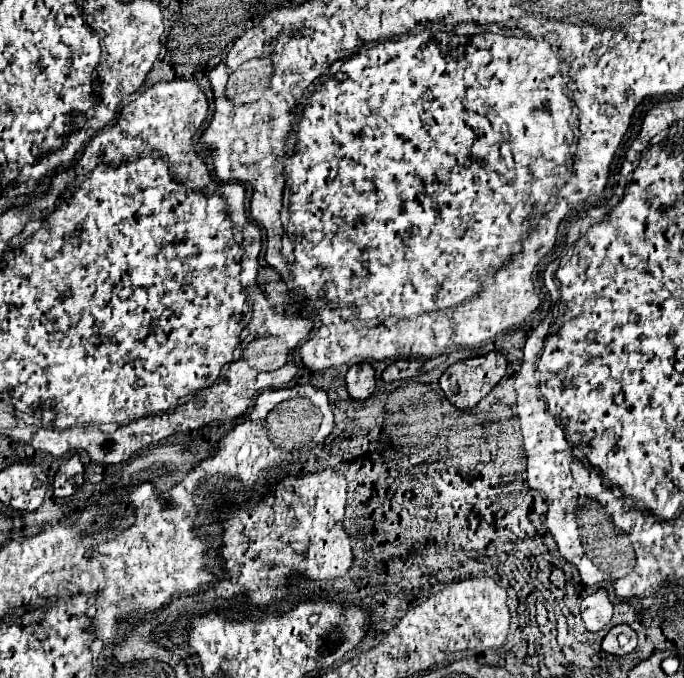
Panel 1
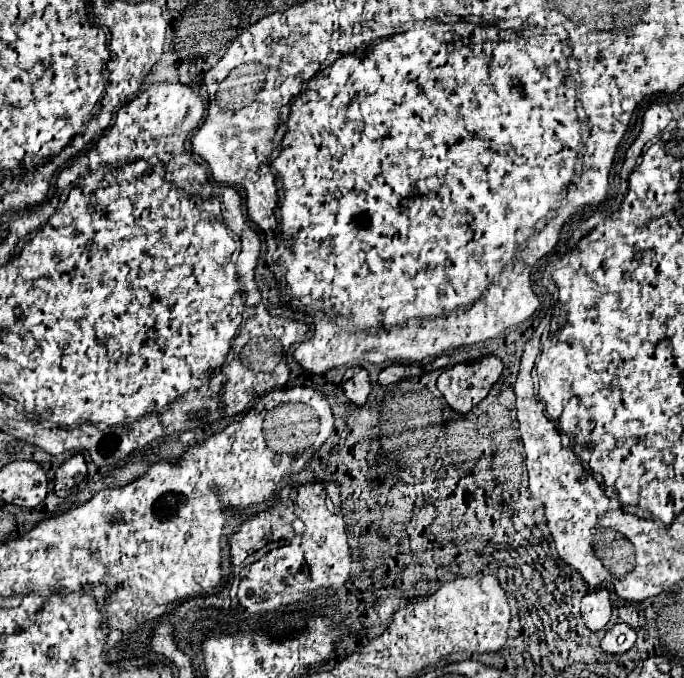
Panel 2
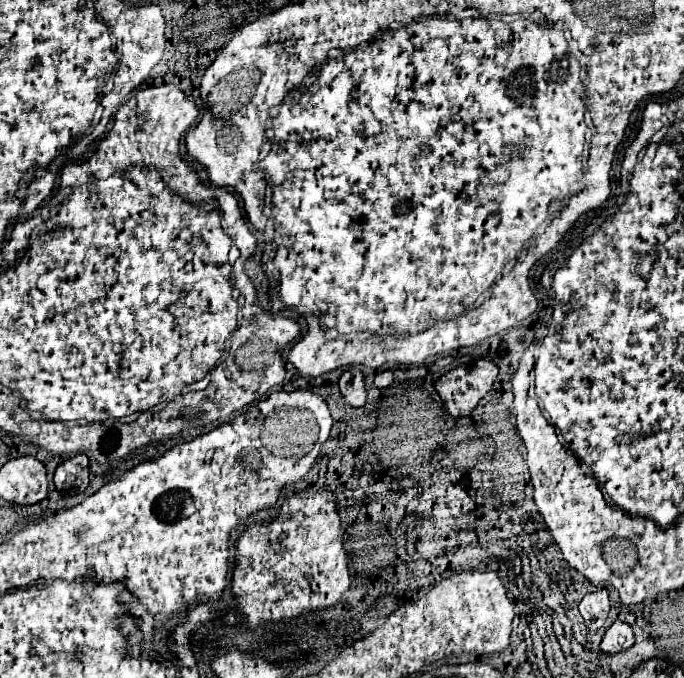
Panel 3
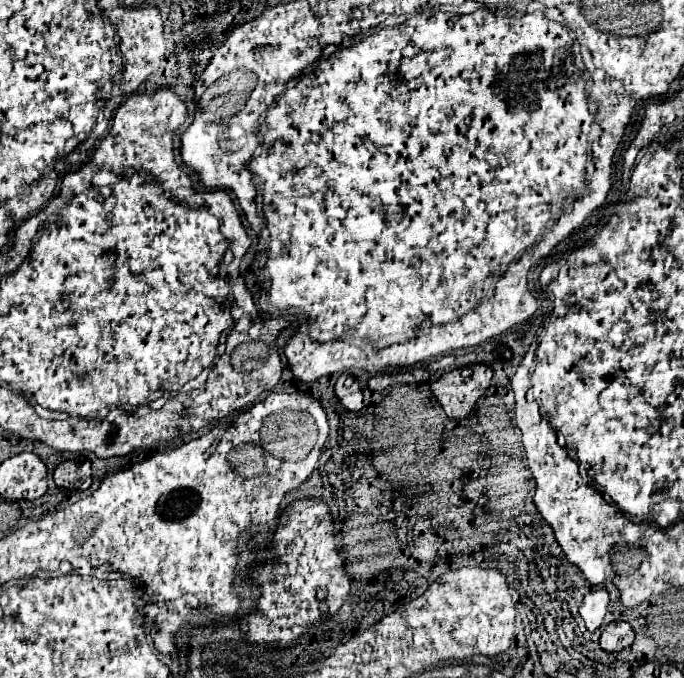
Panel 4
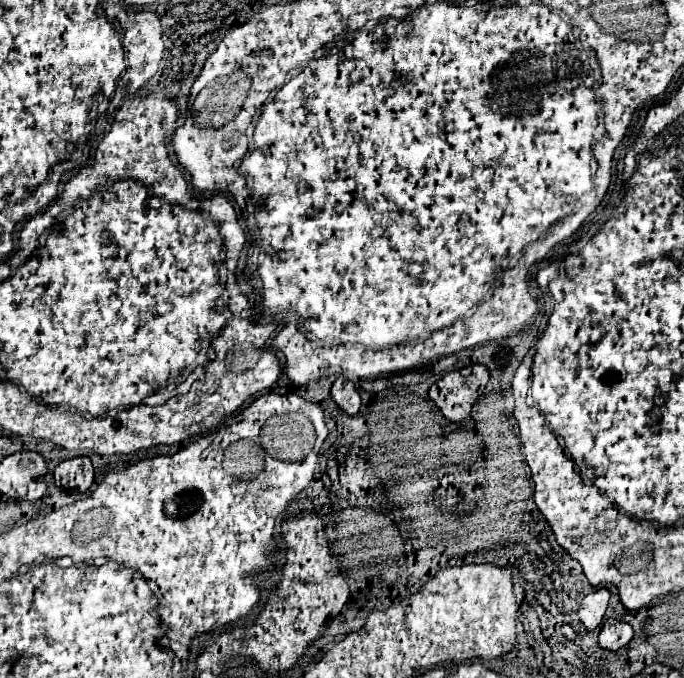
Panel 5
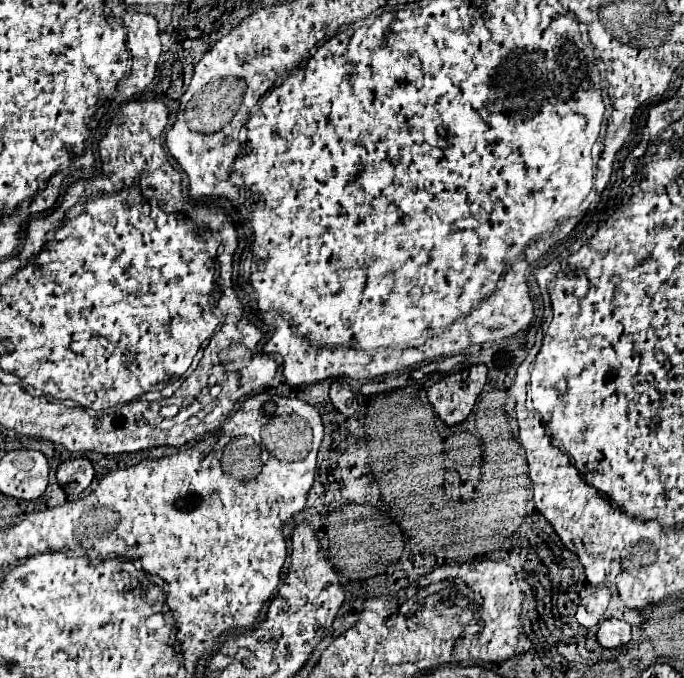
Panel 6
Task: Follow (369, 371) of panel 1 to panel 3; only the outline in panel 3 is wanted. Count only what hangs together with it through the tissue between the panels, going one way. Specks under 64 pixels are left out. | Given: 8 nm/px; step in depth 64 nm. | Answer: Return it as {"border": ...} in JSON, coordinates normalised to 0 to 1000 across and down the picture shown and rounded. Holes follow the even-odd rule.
{"border":[[[515,543],[515,546],[506,546],[500,555],[497,555],[497,581],[500,587],[518,599],[518,602],[526,602],[532,599],[535,593],[535,572],[532,572],[532,555],[526,546]]]}

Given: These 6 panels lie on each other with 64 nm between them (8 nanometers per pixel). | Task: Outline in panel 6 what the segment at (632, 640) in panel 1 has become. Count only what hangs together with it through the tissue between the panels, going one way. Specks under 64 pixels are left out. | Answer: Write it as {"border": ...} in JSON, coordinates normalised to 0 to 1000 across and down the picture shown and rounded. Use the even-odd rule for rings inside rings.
{"border":[[[892,912],[892,914],[883,914],[874,926],[874,947],[883,956],[906,956],[906,953],[918,950],[918,944],[921,944],[921,920],[918,917]]]}

